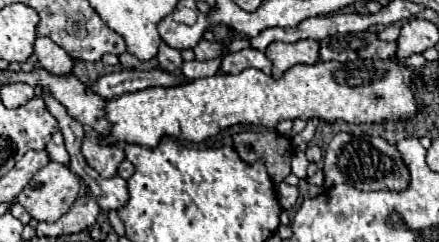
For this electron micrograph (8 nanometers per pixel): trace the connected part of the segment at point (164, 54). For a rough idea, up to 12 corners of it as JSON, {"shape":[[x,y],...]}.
{"shape":[[160,45],[156,59],[162,71],[182,67],[180,51]]}

